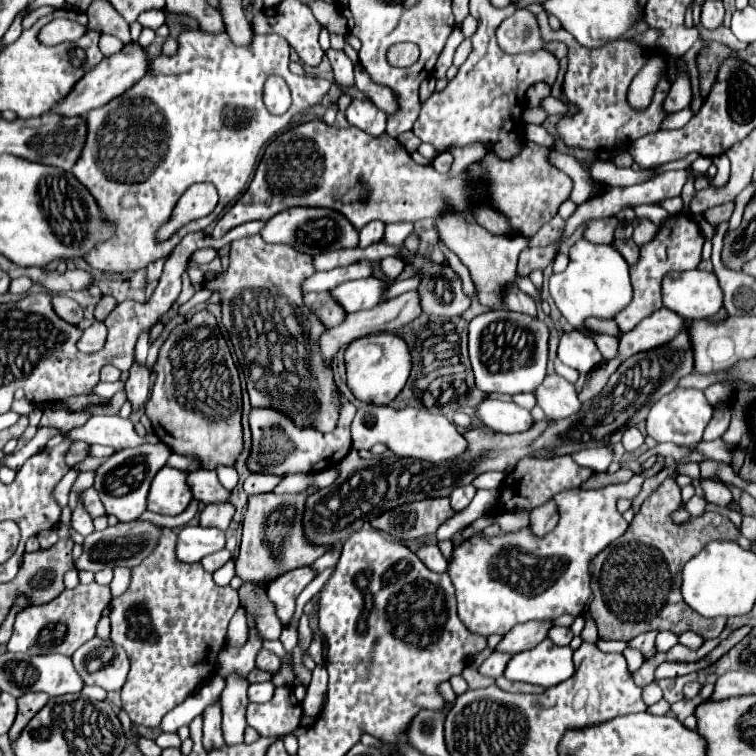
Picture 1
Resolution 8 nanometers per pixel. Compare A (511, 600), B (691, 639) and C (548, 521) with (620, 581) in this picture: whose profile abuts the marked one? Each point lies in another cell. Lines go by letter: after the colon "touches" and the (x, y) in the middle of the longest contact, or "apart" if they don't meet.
A: touches (596, 557)
B: touches (694, 632)
C: apart

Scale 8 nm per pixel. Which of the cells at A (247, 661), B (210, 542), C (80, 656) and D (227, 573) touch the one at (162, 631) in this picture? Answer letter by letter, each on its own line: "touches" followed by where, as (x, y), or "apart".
A: touches (217, 658)
B: touches (179, 558)
C: touches (128, 660)
D: touches (216, 582)

